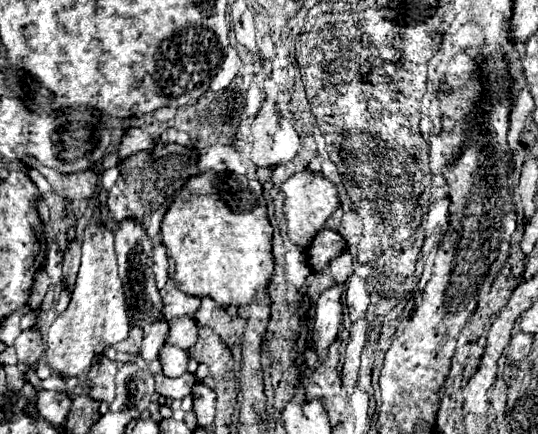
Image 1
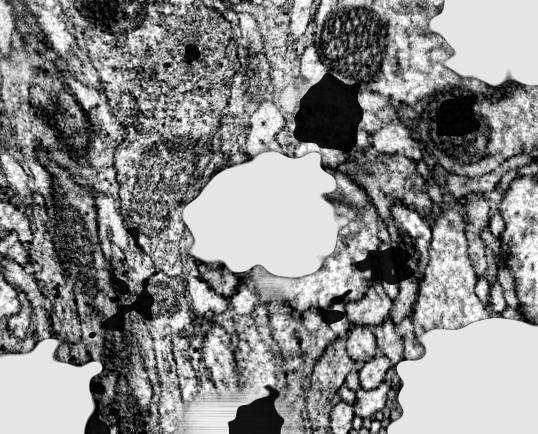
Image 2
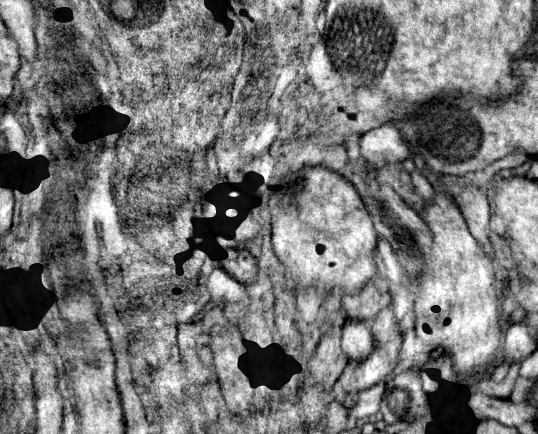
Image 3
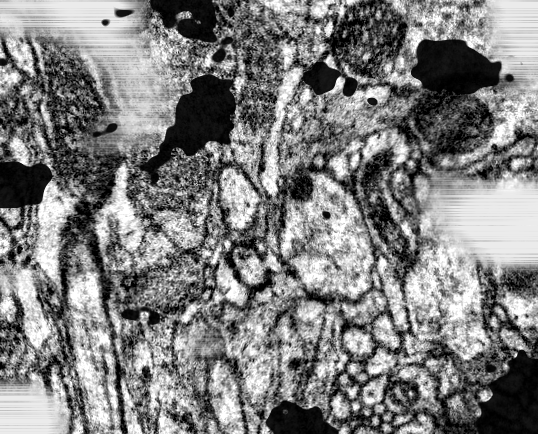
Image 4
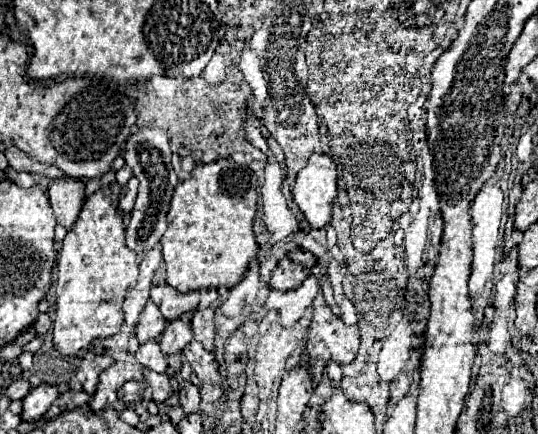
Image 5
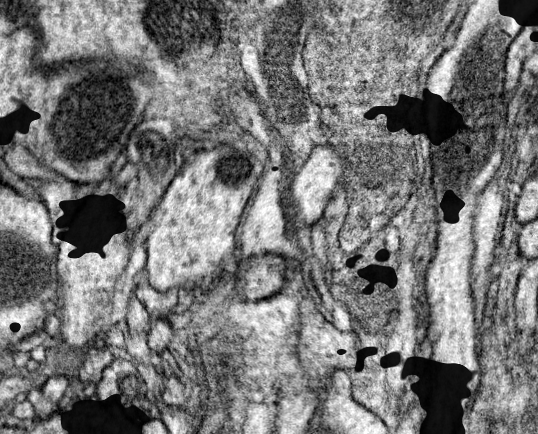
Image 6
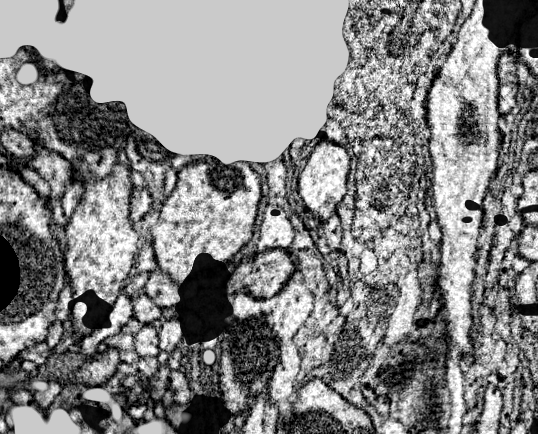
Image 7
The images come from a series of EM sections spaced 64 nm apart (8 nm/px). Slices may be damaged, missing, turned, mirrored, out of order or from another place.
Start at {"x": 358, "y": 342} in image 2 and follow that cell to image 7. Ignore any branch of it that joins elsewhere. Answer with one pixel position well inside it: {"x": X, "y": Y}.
{"x": 171, "y": 337}

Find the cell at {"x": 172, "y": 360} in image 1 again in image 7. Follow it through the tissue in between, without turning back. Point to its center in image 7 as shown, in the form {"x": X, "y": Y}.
{"x": 146, "y": 341}

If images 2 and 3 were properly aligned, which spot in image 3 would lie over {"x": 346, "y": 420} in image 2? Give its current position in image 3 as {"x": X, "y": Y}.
{"x": 337, "y": 420}

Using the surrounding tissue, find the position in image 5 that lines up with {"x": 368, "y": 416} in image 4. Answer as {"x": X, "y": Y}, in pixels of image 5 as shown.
{"x": 166, "y": 415}

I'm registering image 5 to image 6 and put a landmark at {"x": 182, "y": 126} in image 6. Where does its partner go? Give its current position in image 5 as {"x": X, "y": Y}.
{"x": 178, "y": 136}

